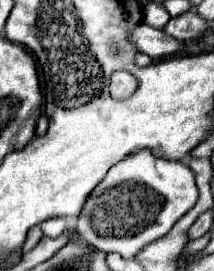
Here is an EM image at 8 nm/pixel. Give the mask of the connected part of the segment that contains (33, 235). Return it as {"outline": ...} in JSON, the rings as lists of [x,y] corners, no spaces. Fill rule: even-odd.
{"outline":[[[40,226],[32,227],[27,234],[26,240],[22,247],[22,252],[26,253],[33,249],[38,244],[42,236],[43,233],[42,230],[40,229]]]}

